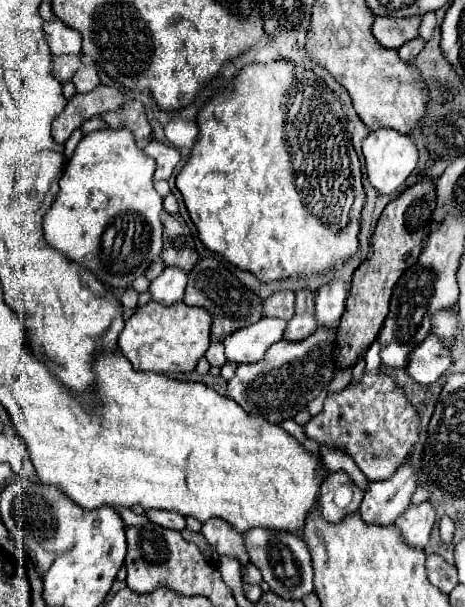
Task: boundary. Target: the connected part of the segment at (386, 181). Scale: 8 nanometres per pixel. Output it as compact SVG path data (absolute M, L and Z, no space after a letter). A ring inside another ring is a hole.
M378 128L374 132L368 132L368 136L362 142L362 154L366 160L368 180L380 194L394 194L396 190L400 190L418 164L418 150L412 138L398 134L392 128Z

